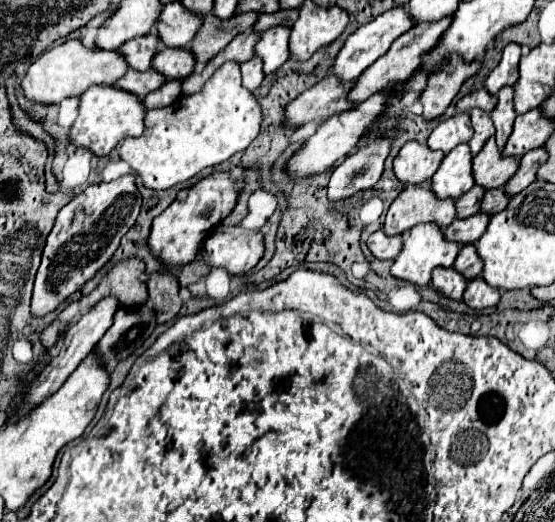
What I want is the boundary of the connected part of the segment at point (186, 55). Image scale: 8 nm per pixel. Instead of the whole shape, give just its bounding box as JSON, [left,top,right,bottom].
[153,48,195,80]

